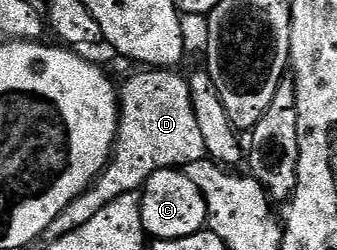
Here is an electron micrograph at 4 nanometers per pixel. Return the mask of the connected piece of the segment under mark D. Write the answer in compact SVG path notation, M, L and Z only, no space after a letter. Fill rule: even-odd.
M141 69L119 87L119 118L113 153L93 186L65 210L70 228L87 225L95 213L132 191L140 192L156 171L184 169L206 158L203 132L195 121L189 84L165 69Z

